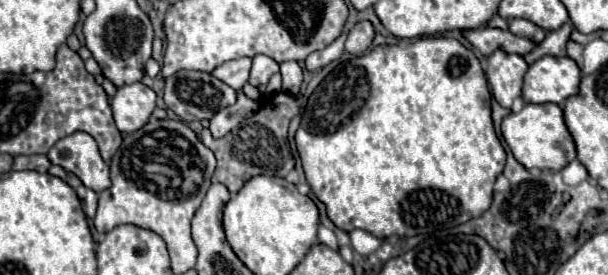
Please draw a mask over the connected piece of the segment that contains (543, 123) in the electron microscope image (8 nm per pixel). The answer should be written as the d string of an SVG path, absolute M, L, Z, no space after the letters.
M541 103L541 105L525 105L521 113L511 113L501 123L503 139L507 141L509 149L513 151L515 159L525 169L551 169L561 171L565 165L569 165L575 157L575 143L573 137L563 121L563 111L555 103Z

